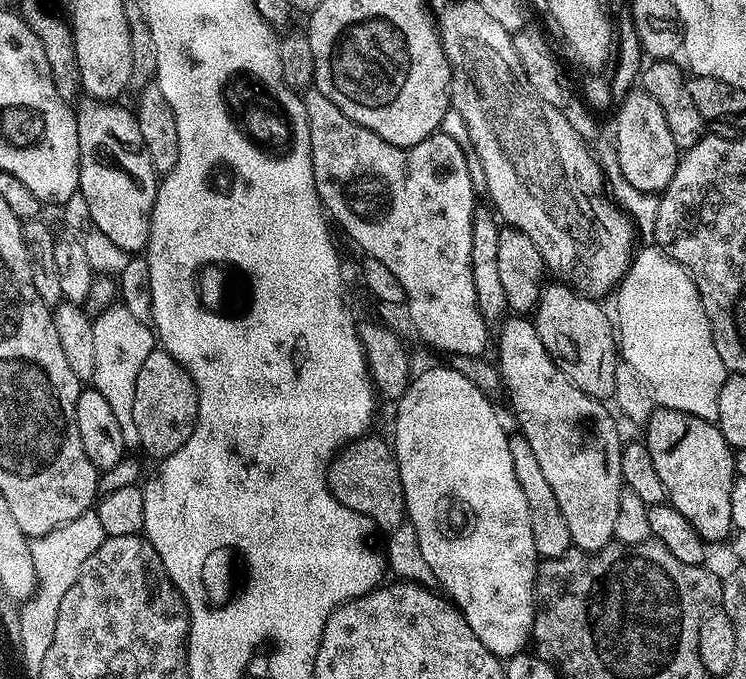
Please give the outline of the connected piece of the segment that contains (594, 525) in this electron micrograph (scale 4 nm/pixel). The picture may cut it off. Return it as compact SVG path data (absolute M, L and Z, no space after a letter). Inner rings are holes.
M512 314L500 326L500 337L497 340L495 337L494 348L496 344L496 352L500 355L500 376L508 387L508 400L520 423L519 435L530 442L530 450L534 450L534 458L538 458L546 482L550 482L553 487L559 509L566 518L572 544L581 552L602 550L613 543L614 522L617 521L619 498L624 488L620 457L622 439L620 440L620 432L616 429L616 420L608 413L607 403L586 395L578 390L578 386L574 386L574 382L570 382L546 346L542 346L542 338L538 338L538 330L531 319Z

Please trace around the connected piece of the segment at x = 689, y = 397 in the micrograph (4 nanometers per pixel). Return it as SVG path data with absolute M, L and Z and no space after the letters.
M651 246L652 248L644 248L635 253L632 257L632 263L628 266L628 272L624 275L618 287L615 289L616 296L616 316L614 312L614 328L618 333L618 352L622 360L629 363L630 366L637 371L637 374L648 384L649 390L655 403L662 408L673 408L679 412L685 412L691 416L697 416L703 420L711 420L713 422L718 418L718 394L722 390L722 382L726 382L726 378L730 375L727 366L722 362L722 358L718 358L718 346L714 346L714 338L710 330L710 322L706 318L706 310L700 301L698 290L692 281L692 275L688 273L686 268L676 260L671 260L659 246Z

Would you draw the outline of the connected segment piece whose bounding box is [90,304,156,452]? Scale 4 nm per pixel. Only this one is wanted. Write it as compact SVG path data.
M114 304L103 309L95 317L92 325L94 334L94 374L91 385L96 388L102 398L106 399L117 416L118 426L122 427L122 440L127 451L140 448L138 442L138 426L134 423L134 395L138 371L156 348L156 336L153 329L131 314L121 304Z

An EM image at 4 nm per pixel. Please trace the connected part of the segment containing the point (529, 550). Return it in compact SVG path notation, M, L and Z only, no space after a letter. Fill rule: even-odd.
M428 368L421 376L413 375L408 389L400 395L399 400L395 401L394 408L396 408L396 433L390 436L390 440L394 445L396 465L402 478L406 520L414 526L418 534L418 546L430 566L435 583L441 584L439 587L446 593L447 599L460 609L470 630L474 630L478 642L482 642L486 650L490 650L501 658L521 655L529 647L532 638L532 623L536 617L538 555L534 546L534 533L531 529L530 507L527 506L522 486L518 486L518 478L514 474L514 458L510 458L509 433L504 432L504 424L500 421L495 406L484 397L483 390L466 373L459 372L456 368Z

